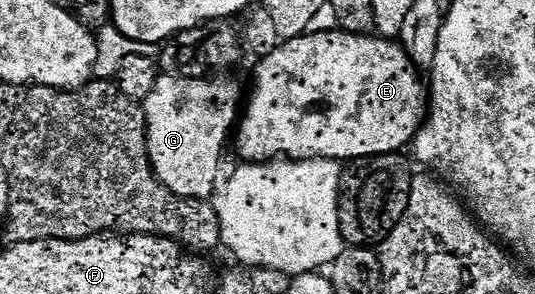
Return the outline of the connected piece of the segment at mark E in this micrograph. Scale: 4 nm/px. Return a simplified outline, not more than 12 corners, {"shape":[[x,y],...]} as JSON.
{"shape":[[313,30],[256,63],[249,164],[396,154],[423,121],[400,41]]}

